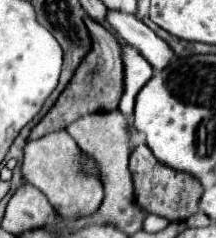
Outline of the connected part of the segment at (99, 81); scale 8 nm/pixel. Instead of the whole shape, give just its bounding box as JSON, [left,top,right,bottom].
[28,17,124,141]

